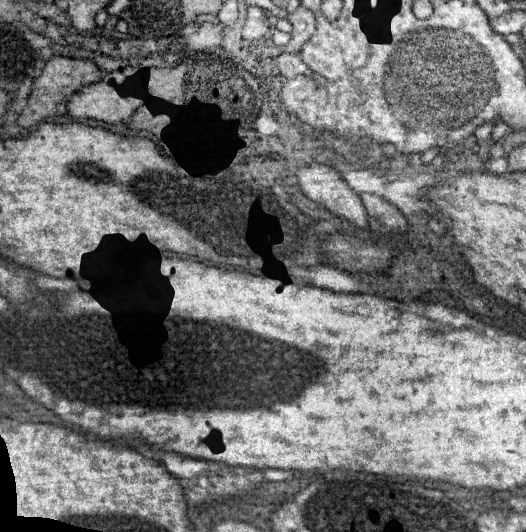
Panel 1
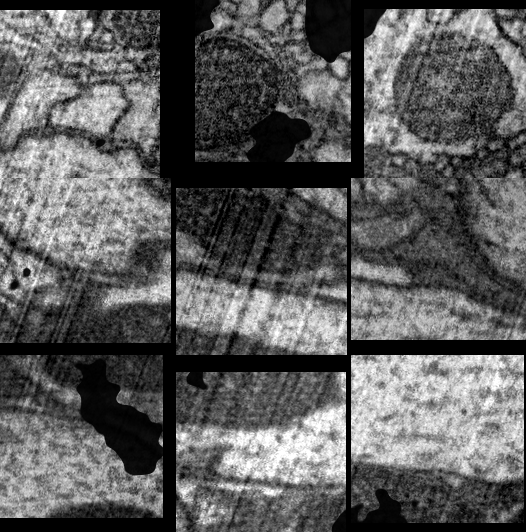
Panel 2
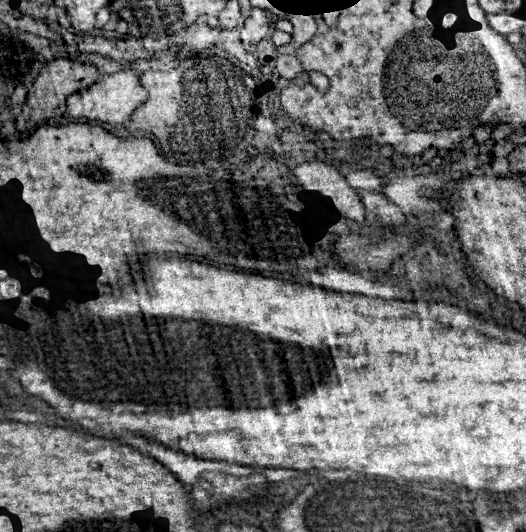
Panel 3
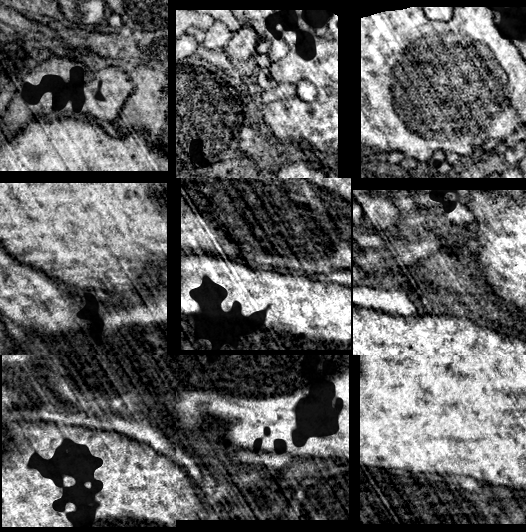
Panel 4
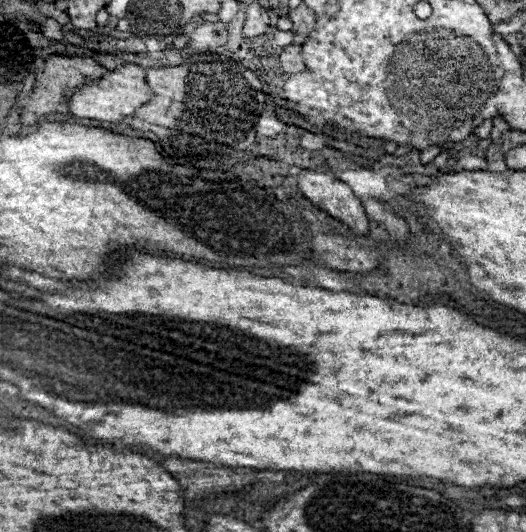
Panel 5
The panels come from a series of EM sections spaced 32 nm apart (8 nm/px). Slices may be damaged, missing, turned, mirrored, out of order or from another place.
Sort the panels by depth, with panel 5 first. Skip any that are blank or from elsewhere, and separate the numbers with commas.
5, 1, 3, 2, 4

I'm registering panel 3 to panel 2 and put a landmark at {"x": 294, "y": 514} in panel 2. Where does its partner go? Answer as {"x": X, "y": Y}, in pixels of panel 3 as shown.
{"x": 300, "y": 497}

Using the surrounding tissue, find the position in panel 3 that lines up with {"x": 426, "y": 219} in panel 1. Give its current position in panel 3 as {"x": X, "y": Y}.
{"x": 426, "y": 219}

